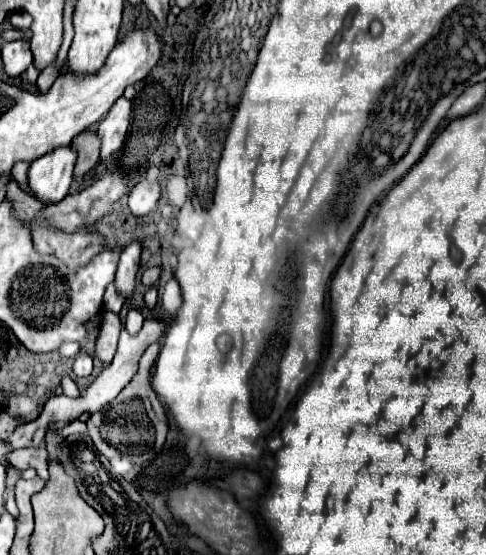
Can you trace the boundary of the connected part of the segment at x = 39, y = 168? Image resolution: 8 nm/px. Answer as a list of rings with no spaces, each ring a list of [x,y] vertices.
[[[65,145],[35,159],[29,167],[29,189],[41,203],[61,201],[71,187],[77,151]]]

